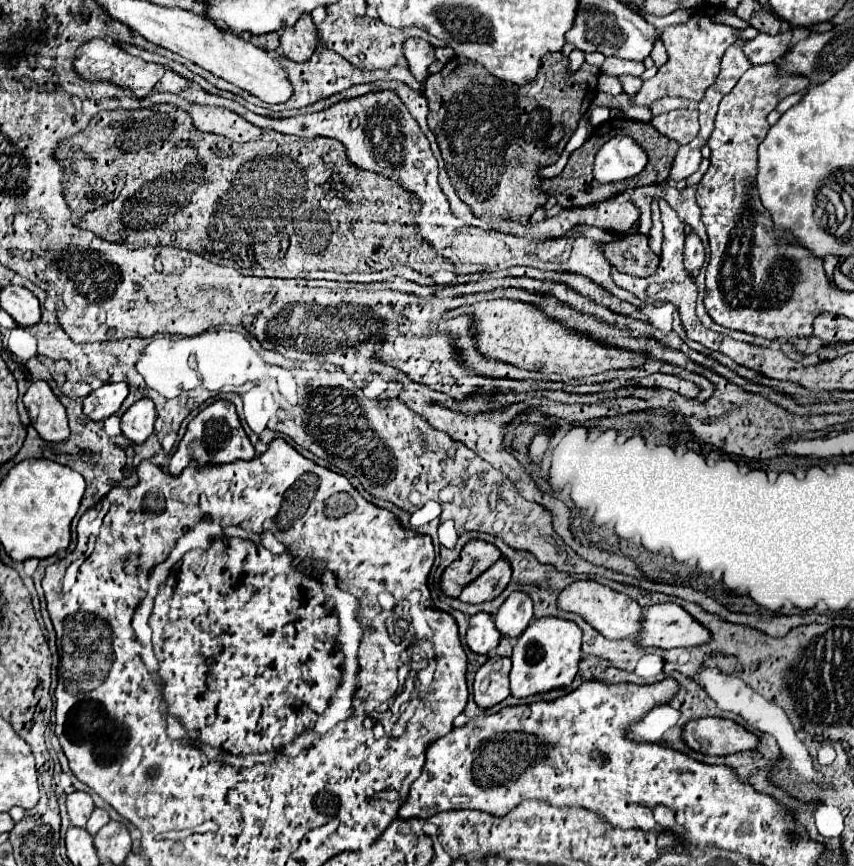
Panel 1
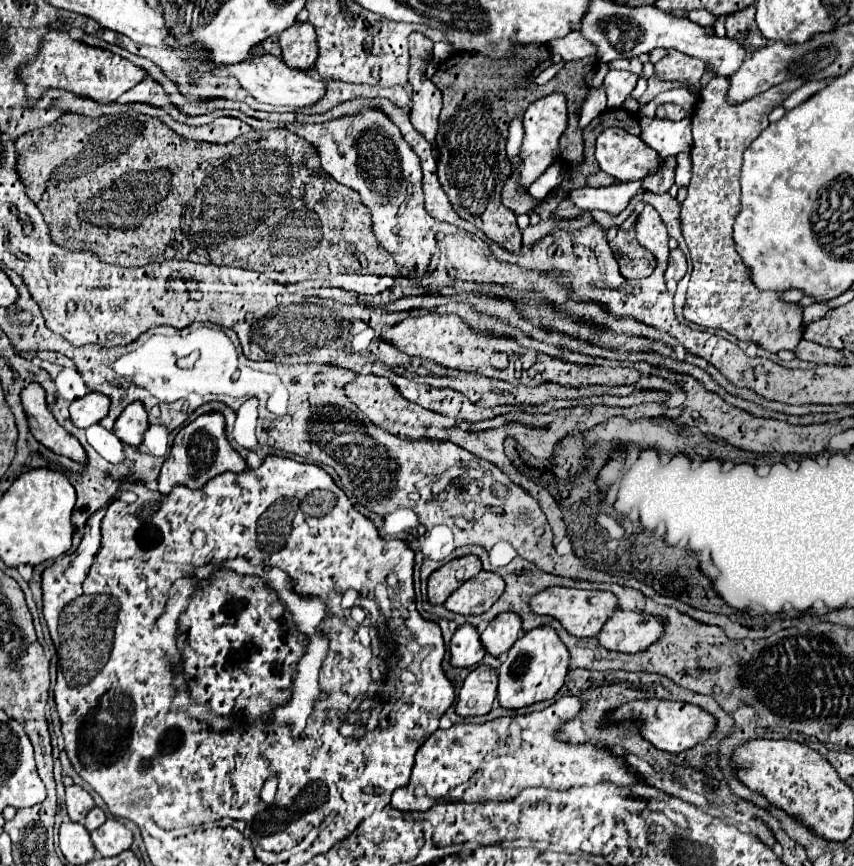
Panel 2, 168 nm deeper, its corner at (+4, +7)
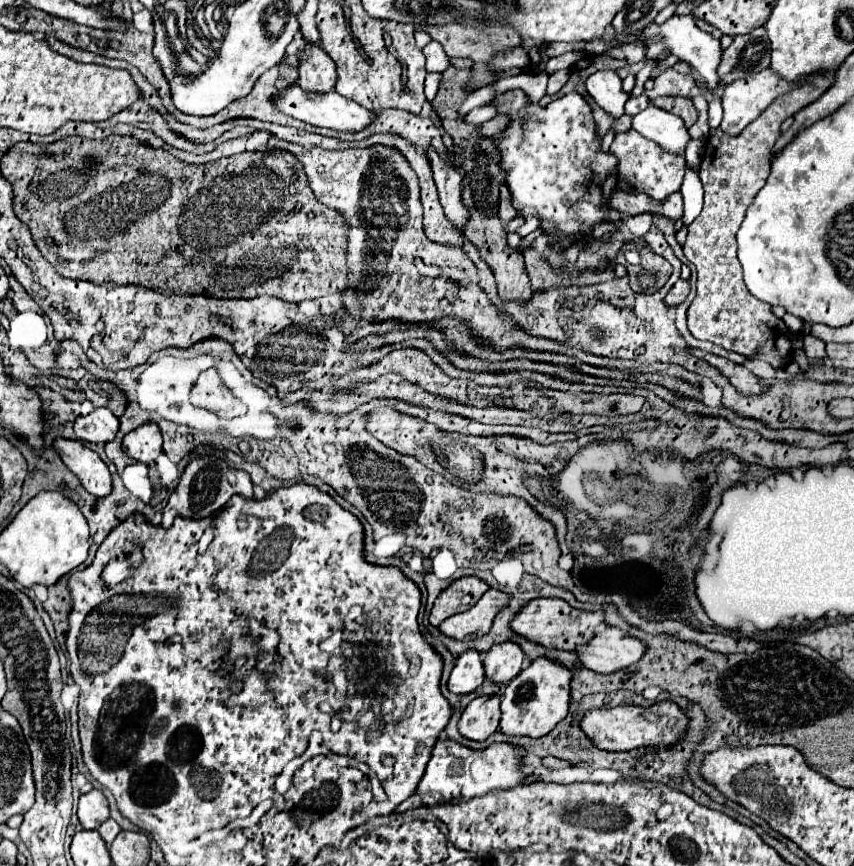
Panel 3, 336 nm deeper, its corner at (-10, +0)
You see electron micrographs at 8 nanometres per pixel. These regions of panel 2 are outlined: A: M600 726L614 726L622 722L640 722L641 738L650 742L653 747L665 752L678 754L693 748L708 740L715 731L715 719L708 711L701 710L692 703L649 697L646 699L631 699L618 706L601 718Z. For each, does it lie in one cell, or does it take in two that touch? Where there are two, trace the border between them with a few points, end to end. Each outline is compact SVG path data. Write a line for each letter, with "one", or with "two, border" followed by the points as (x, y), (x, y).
A: one

